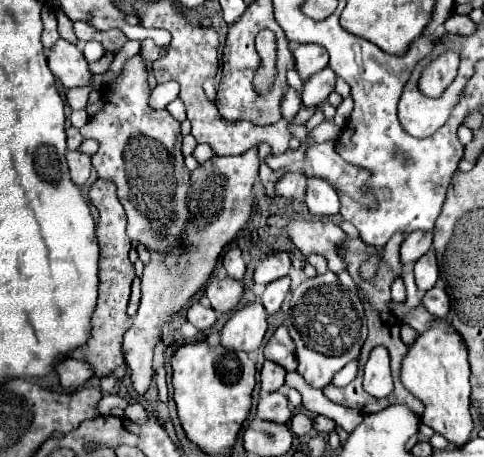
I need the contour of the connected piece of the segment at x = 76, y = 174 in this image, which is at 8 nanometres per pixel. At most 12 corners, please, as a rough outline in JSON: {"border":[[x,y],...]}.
{"border":[[67,151],[71,179],[83,185],[91,173],[91,155]]}

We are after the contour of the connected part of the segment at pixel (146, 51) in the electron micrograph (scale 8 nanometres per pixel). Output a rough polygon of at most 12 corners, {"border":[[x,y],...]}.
{"border":[[153,39],[141,43],[141,57],[153,63],[165,55],[165,47],[159,47]]}

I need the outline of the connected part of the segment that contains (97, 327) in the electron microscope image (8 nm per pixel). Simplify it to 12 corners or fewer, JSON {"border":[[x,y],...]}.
{"border":[[97,179],[87,199],[99,209],[99,301],[89,343],[71,353],[97,377],[125,361],[127,217],[111,181]]}

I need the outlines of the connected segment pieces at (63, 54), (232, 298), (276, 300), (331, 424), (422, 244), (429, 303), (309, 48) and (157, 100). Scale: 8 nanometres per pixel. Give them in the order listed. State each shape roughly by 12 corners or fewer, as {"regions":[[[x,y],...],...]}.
{"regions":[[[65,39],[47,53],[51,73],[65,89],[93,77],[83,53]],[[213,279],[205,289],[211,307],[221,313],[237,309],[243,283]],[[281,277],[261,295],[269,315],[279,311],[291,279]],[[317,415],[313,427],[319,433],[331,433],[337,423],[329,417]],[[413,231],[401,243],[401,263],[415,263],[433,243],[433,233]],[[441,285],[425,293],[423,305],[437,319],[449,315],[449,297]],[[299,45],[295,69],[303,81],[323,71],[329,55],[321,45]],[[177,81],[161,83],[151,91],[151,109],[165,109],[179,95]]]}

